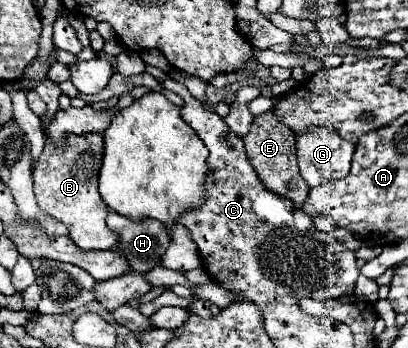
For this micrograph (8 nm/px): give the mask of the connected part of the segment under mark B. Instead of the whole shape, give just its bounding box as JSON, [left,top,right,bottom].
[33,132,117,250]

